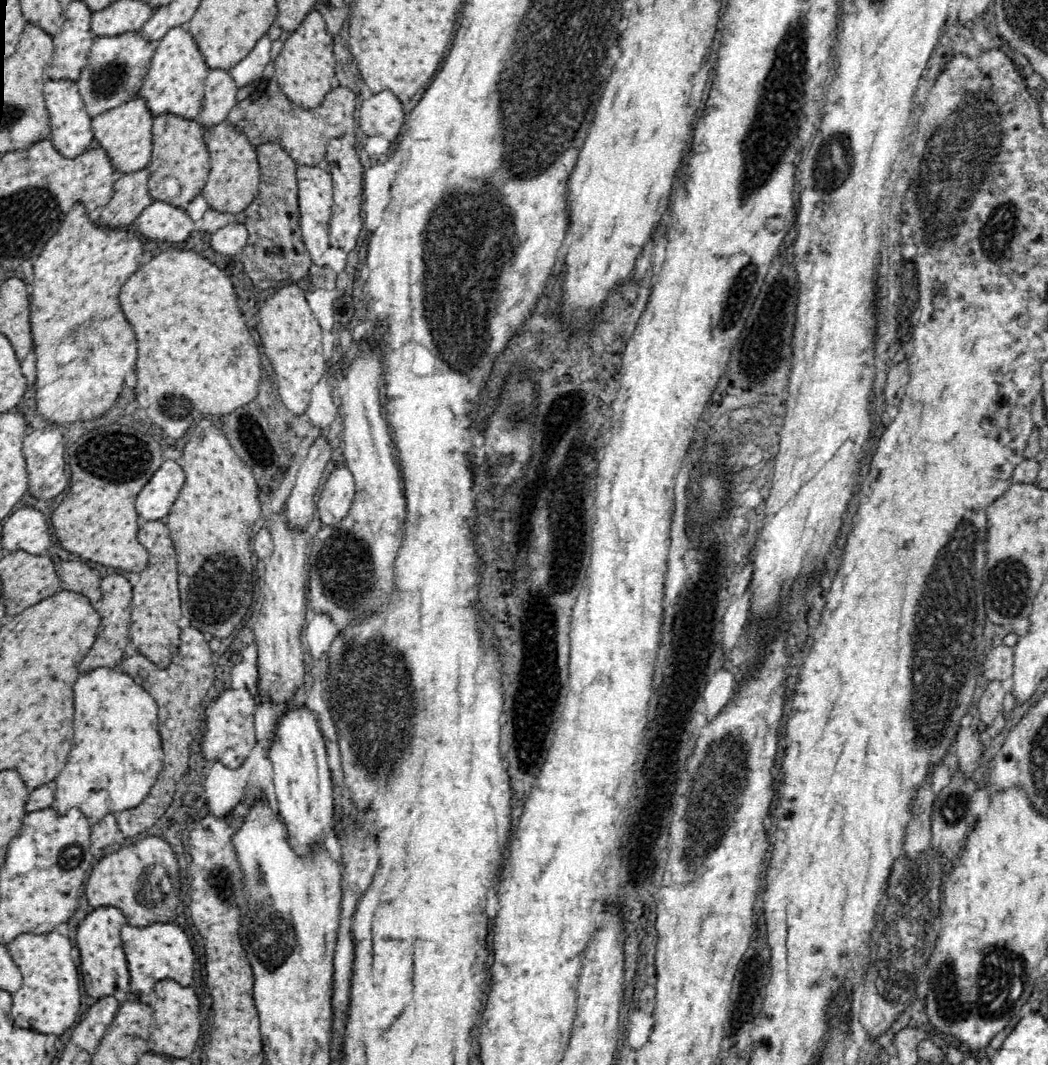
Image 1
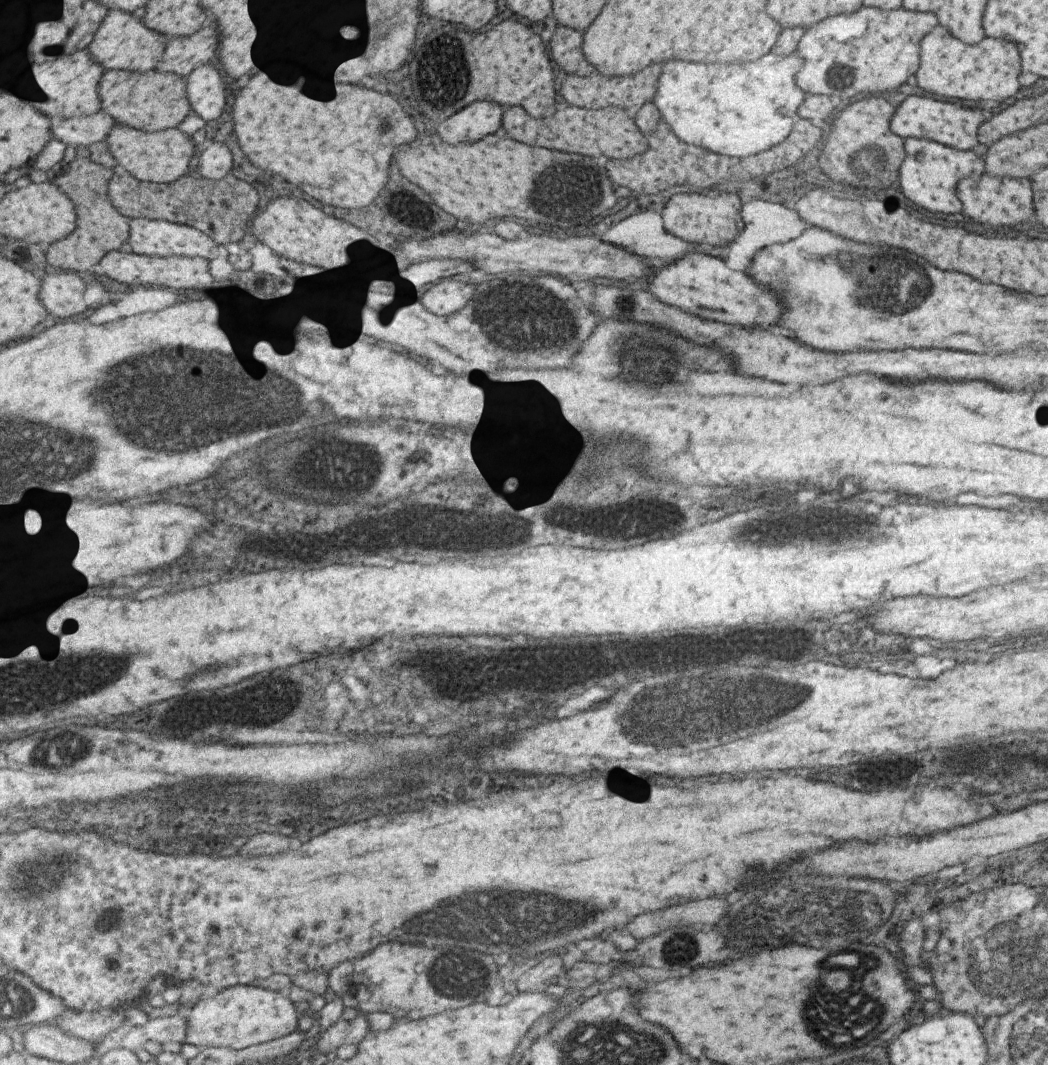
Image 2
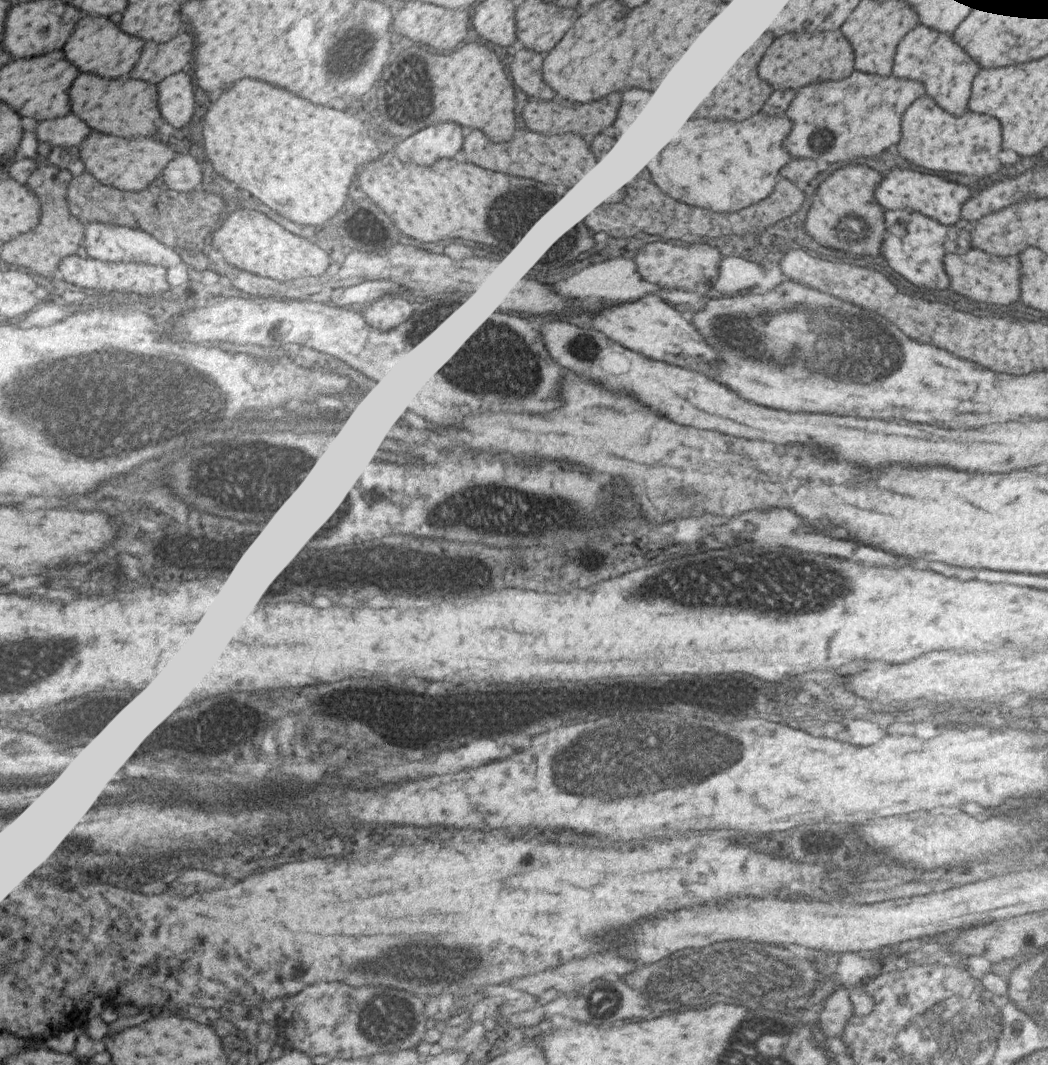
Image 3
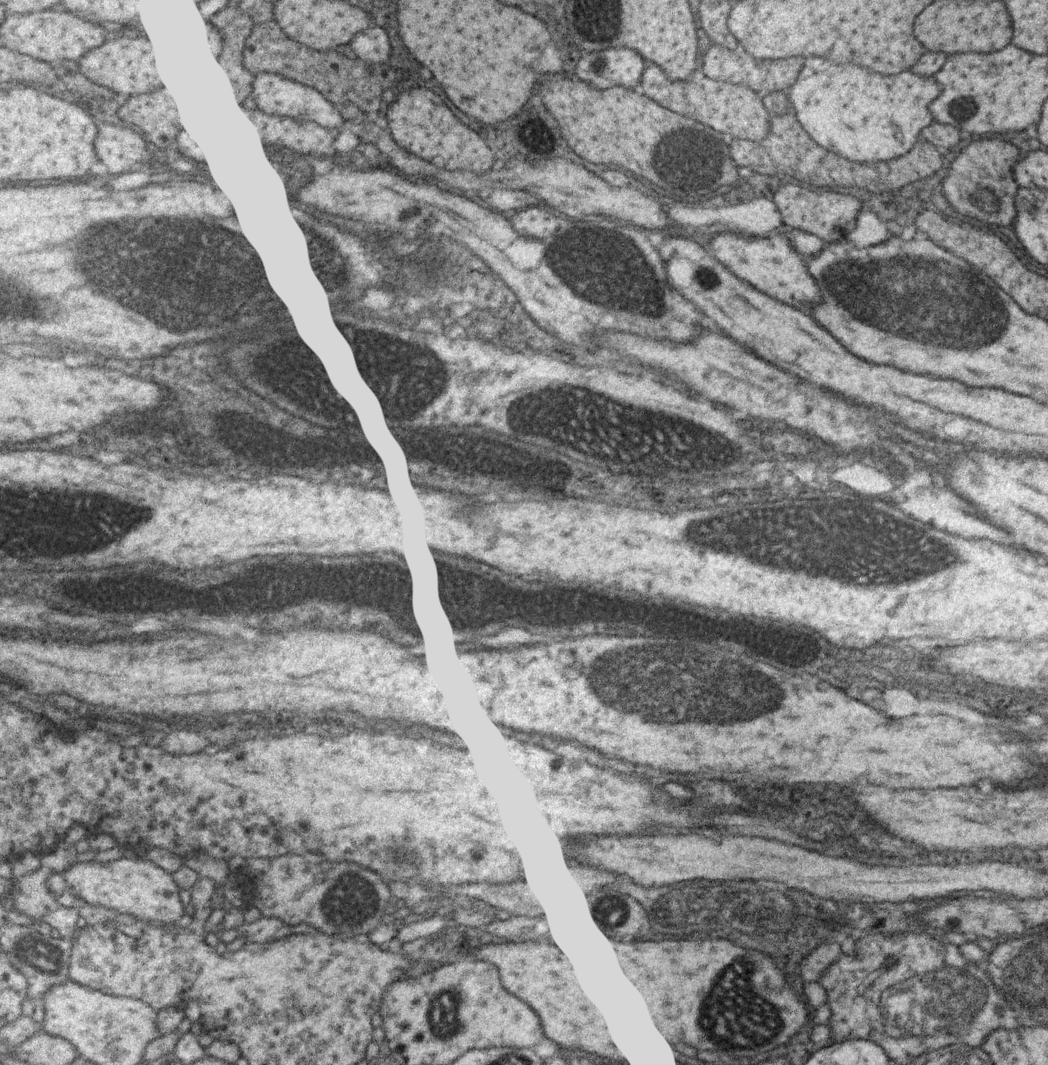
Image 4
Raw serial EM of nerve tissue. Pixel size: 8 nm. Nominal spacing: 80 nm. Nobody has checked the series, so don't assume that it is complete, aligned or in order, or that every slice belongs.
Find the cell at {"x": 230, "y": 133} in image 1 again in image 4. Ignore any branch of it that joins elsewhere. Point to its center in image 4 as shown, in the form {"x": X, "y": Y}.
{"x": 322, "y": 24}

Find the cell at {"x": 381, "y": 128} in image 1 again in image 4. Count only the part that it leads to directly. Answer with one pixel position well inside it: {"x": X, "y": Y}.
{"x": 119, "y": 148}

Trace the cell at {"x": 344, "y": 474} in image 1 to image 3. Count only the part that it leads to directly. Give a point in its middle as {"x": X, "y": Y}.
{"x": 387, "y": 311}

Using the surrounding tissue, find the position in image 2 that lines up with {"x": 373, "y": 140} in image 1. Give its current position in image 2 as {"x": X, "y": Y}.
{"x": 93, "y": 292}

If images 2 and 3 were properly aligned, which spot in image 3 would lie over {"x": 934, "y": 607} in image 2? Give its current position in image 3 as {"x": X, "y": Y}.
{"x": 876, "y": 672}

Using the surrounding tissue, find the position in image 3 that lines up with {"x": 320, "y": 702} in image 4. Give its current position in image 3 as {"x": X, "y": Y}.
{"x": 318, "y": 827}

